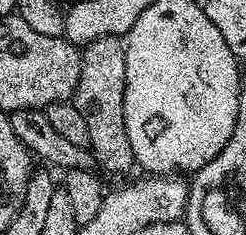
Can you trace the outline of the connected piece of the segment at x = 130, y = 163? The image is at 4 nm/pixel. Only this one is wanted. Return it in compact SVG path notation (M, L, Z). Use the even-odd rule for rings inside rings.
M119 36L95 38L80 49L81 69L77 89L73 91L71 103L87 121L88 147L93 153L96 167L102 173L125 172L134 167L135 161L131 142L127 138L125 121L125 79L127 78L127 58L125 42Z

